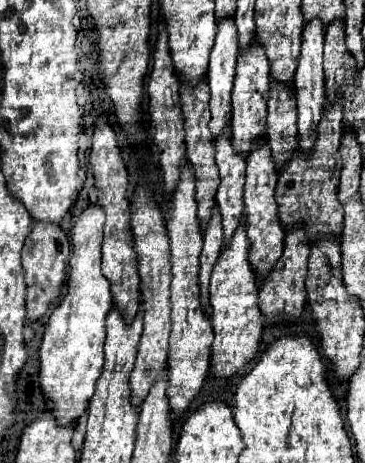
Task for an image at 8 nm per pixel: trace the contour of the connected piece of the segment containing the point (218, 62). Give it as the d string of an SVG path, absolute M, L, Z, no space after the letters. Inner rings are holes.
M224 17L218 25L216 41L210 53L208 85L210 85L210 131L216 139L230 119L230 91L234 83L234 67L238 57L238 31L234 17Z

